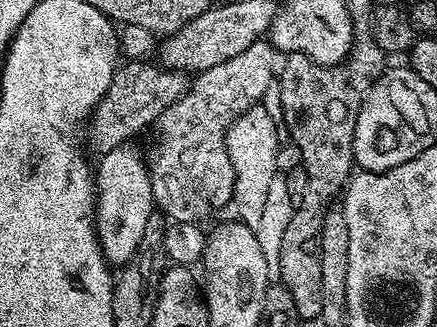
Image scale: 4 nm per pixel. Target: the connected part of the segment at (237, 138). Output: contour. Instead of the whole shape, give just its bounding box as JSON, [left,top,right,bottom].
[227,104,278,230]

